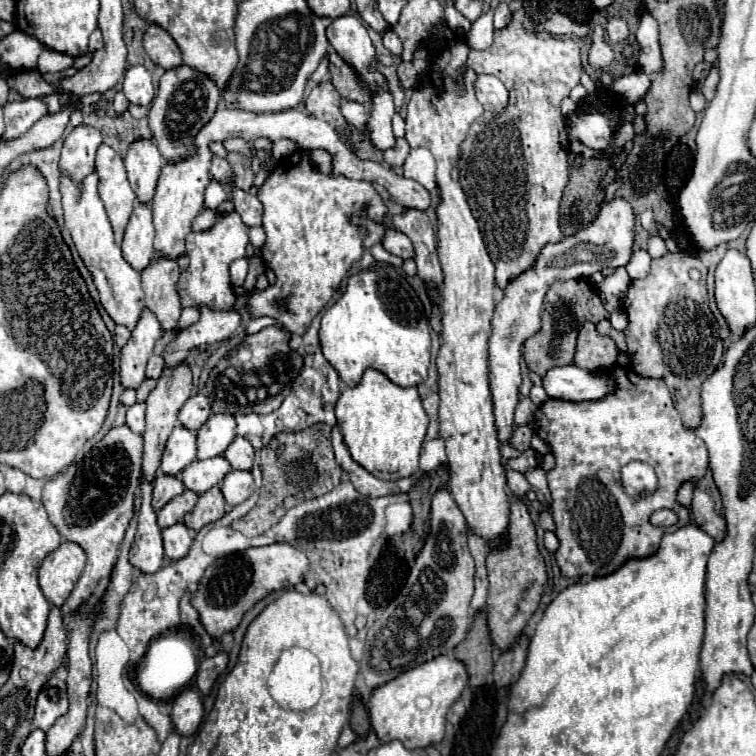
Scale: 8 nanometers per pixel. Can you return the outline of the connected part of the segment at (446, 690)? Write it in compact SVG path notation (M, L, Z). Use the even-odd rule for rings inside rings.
M441 654L399 674L399 678L387 682L387 686L379 686L379 690L373 690L369 698L369 718L379 740L401 740L409 750L427 748L429 744L441 742L445 734L447 710L468 684L467 666L457 658Z

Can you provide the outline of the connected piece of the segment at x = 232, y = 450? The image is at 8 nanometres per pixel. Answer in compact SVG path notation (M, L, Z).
M237 436L229 448L225 450L223 454L229 464L235 468L235 470L251 470L251 464L253 464L253 458L255 458L255 450L251 446L251 442L243 436Z

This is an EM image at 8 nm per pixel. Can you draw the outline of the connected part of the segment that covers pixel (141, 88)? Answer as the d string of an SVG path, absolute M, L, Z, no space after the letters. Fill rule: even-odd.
M131 66L127 70L123 82L123 94L131 104L139 104L139 106L151 104L155 96L155 88L151 82L151 74L145 70L145 66Z

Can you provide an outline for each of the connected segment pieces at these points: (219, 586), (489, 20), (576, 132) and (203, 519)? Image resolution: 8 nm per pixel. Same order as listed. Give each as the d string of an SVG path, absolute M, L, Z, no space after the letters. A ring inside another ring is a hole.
M275 542L269 546L249 548L245 552L235 552L217 558L205 570L205 576L199 582L199 588L193 594L191 604L199 610L205 630L213 638L221 638L221 634L233 632L239 626L243 614L249 608L253 608L259 600L263 600L275 590L297 586L299 582L303 582L307 572L309 572L307 556L293 546Z
M489 10L477 20L471 24L471 30L465 34L465 40L471 48L477 48L477 50L483 50L483 48L489 48L491 42L493 42L493 14L489 14Z
M571 114L567 120L567 132L571 138L593 150L605 150L611 140L609 118L605 114Z
M213 486L205 494L199 496L195 508L189 514L189 522L185 522L189 528L201 530L205 524L219 520L225 514L225 498L221 494L219 486Z

